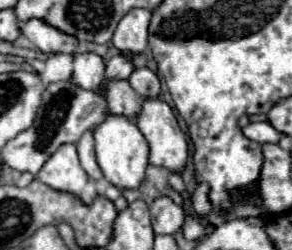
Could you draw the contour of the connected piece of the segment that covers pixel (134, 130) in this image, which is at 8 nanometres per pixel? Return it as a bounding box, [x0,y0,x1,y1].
[93,113,149,189]

